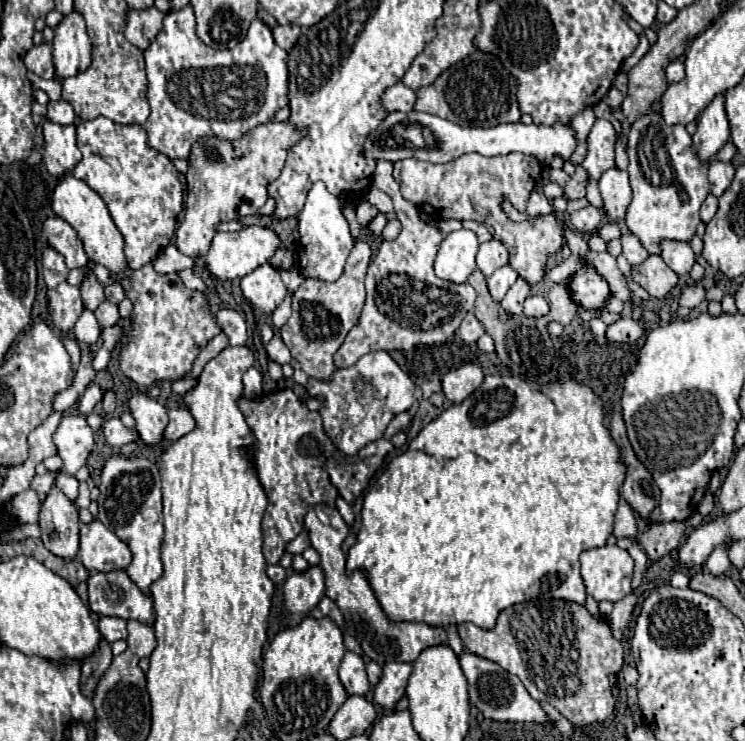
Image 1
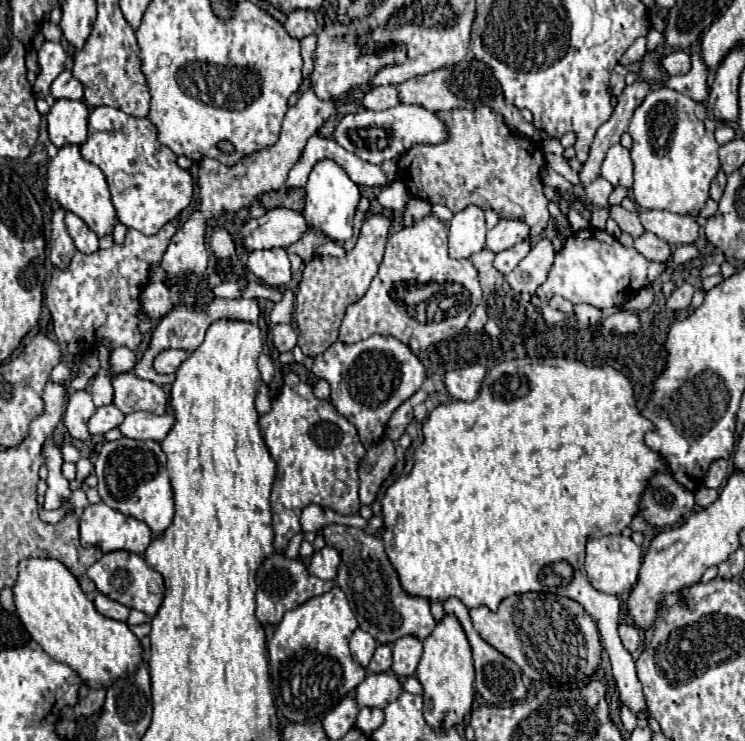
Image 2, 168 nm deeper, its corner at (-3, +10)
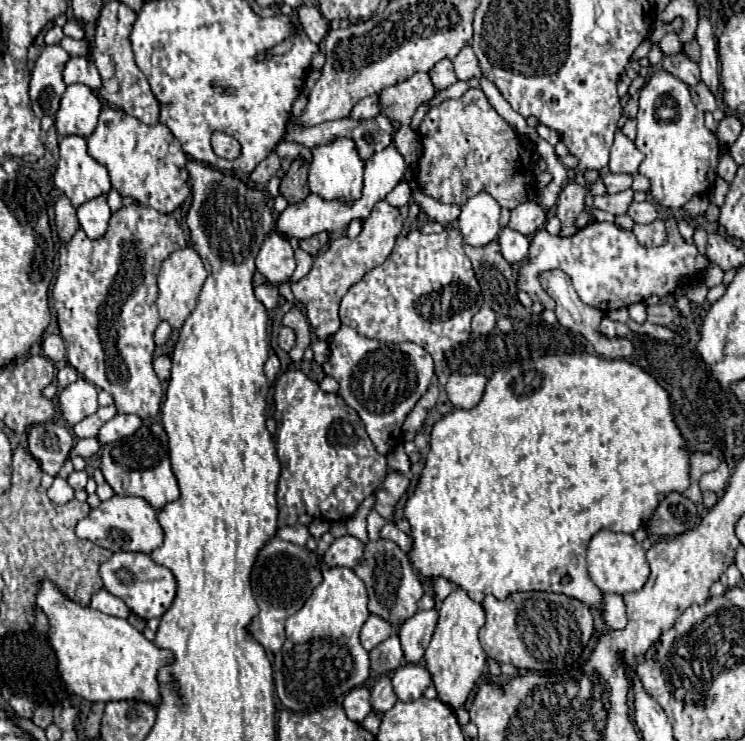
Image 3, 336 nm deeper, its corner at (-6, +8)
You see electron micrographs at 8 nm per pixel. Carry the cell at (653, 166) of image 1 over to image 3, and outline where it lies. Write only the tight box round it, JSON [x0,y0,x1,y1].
[636,70,720,210]

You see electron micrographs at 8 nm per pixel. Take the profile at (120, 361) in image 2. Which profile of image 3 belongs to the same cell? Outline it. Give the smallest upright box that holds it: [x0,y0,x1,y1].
[152,354,172,382]

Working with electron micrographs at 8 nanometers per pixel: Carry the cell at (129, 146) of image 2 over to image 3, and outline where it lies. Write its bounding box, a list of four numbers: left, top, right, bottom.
[88,106,190,214]

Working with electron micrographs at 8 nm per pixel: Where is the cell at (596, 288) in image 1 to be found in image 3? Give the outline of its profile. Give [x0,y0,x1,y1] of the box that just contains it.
[518,218,708,312]

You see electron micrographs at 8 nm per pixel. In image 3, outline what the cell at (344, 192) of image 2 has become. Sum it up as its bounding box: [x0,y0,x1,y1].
[308,138,364,204]

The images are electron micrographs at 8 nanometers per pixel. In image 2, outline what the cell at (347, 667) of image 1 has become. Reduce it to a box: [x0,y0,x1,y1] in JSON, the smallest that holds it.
[349,628,377,666]

